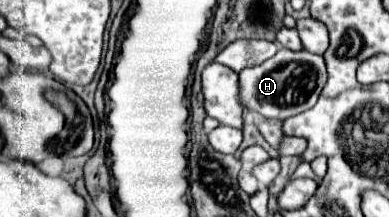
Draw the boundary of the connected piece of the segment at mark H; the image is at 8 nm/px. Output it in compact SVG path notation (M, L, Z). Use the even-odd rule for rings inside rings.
M281 48L273 58L265 60L259 66L245 68L239 74L241 102L247 108L263 114L265 118L277 118L277 120L287 120L295 114L313 108L325 82L327 82L327 70L323 56L305 50L293 52L287 48Z

